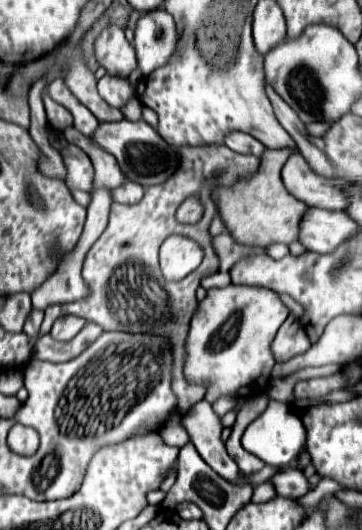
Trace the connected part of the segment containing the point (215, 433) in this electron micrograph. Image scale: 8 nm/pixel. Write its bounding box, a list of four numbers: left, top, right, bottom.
[181,400,239,482]

